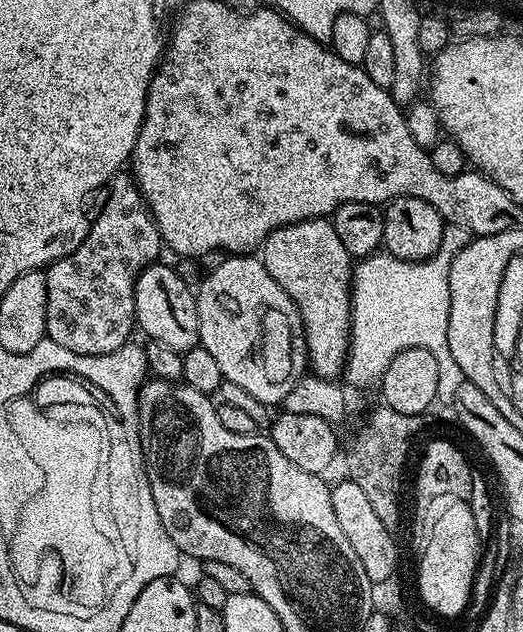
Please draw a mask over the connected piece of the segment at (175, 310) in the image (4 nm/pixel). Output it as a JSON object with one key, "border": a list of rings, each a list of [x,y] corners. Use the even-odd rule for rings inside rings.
{"border":[[[156,263],[147,266],[135,284],[135,324],[147,341],[166,343],[178,353],[188,353],[199,344],[197,303],[192,286],[187,285],[170,265]]]}

